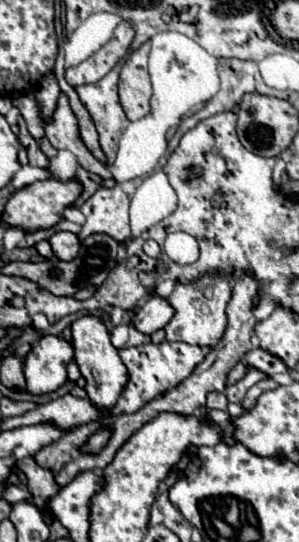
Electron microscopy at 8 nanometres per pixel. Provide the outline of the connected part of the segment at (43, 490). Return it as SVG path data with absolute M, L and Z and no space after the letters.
M24 458L22 462L18 462L18 468L26 474L26 478L28 478L28 490L32 492L32 496L34 496L34 500L36 500L36 508L38 510L42 510L44 512L44 520L50 524L50 514L46 512L46 502L60 490L60 488L56 488L56 482L54 482L54 476L52 476L52 472L48 472L48 470L44 470L44 468L40 468L36 462L34 462L34 458Z

